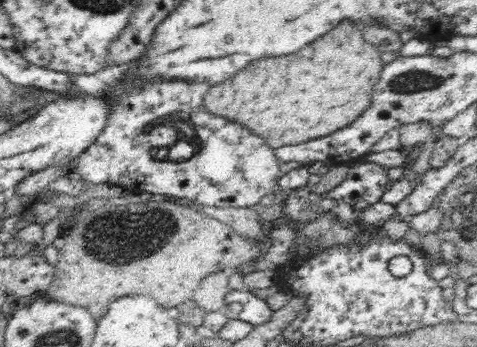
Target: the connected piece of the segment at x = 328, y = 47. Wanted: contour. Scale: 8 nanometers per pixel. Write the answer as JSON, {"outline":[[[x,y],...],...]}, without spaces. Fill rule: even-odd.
{"outline":[[[343,21],[331,33],[319,37],[293,55],[253,61],[247,69],[231,77],[231,83],[225,81],[213,85],[206,93],[203,104],[211,115],[247,126],[276,150],[326,136],[356,121],[371,105],[371,93],[379,81],[383,65],[379,49],[363,39],[361,29],[357,29],[353,21]]]}

